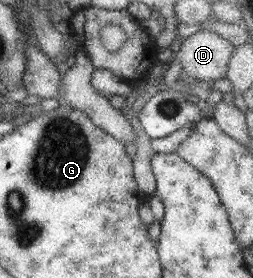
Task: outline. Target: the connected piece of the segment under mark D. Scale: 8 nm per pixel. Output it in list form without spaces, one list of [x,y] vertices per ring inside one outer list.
[[[198,31],[174,47],[168,61],[177,61],[187,76],[200,81],[214,81],[226,76],[227,63],[234,46],[210,31]]]

